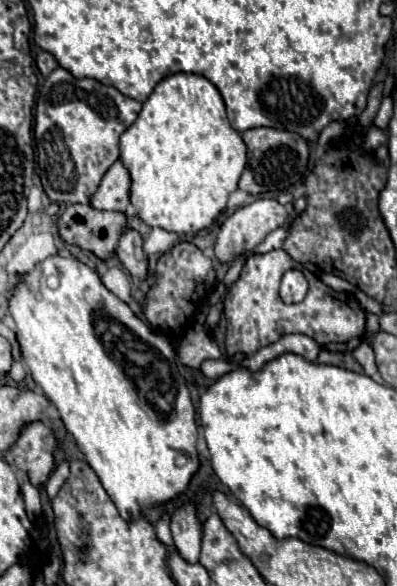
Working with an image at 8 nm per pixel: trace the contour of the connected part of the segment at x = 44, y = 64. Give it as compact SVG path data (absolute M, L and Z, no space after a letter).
M41 51L39 55L37 55L37 67L39 67L39 71L47 77L55 67L57 67L59 63L55 61L55 57L51 55L51 53L47 53L47 51Z

